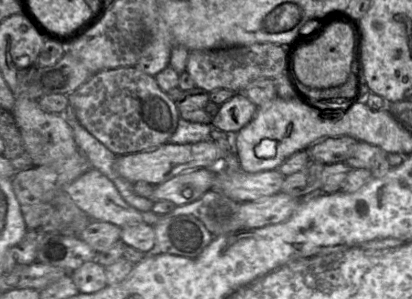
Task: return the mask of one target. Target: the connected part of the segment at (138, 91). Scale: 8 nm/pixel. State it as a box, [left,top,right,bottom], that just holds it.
[67,66,180,156]

